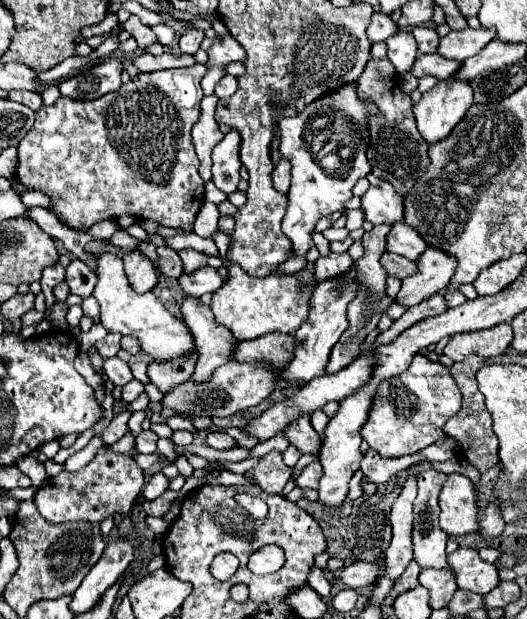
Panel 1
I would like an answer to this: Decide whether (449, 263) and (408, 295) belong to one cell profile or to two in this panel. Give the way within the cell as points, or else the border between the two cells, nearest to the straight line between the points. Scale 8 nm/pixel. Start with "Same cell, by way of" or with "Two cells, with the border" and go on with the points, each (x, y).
Same cell, by way of (432, 283)

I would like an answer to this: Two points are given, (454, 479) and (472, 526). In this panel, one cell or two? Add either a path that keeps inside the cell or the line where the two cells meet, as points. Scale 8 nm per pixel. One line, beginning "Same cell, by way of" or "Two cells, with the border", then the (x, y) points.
Same cell, by way of (460, 505)

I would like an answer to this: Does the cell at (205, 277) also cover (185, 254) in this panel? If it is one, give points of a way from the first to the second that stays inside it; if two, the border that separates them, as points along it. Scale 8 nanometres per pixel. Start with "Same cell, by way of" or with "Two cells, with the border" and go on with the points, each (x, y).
Two cells, with the border (184, 271), (186, 273), (195, 272), (197, 268), (201, 268), (210, 263)

